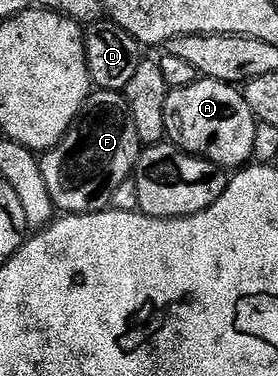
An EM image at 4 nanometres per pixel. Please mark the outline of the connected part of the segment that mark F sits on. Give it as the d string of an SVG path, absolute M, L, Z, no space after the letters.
M96 89L85 100L81 112L65 132L65 136L53 149L40 157L41 176L45 176L45 188L53 200L56 211L63 214L95 214L111 205L113 188L135 173L135 165L141 153L141 143L137 136L137 124L129 112L129 104L118 90Z

